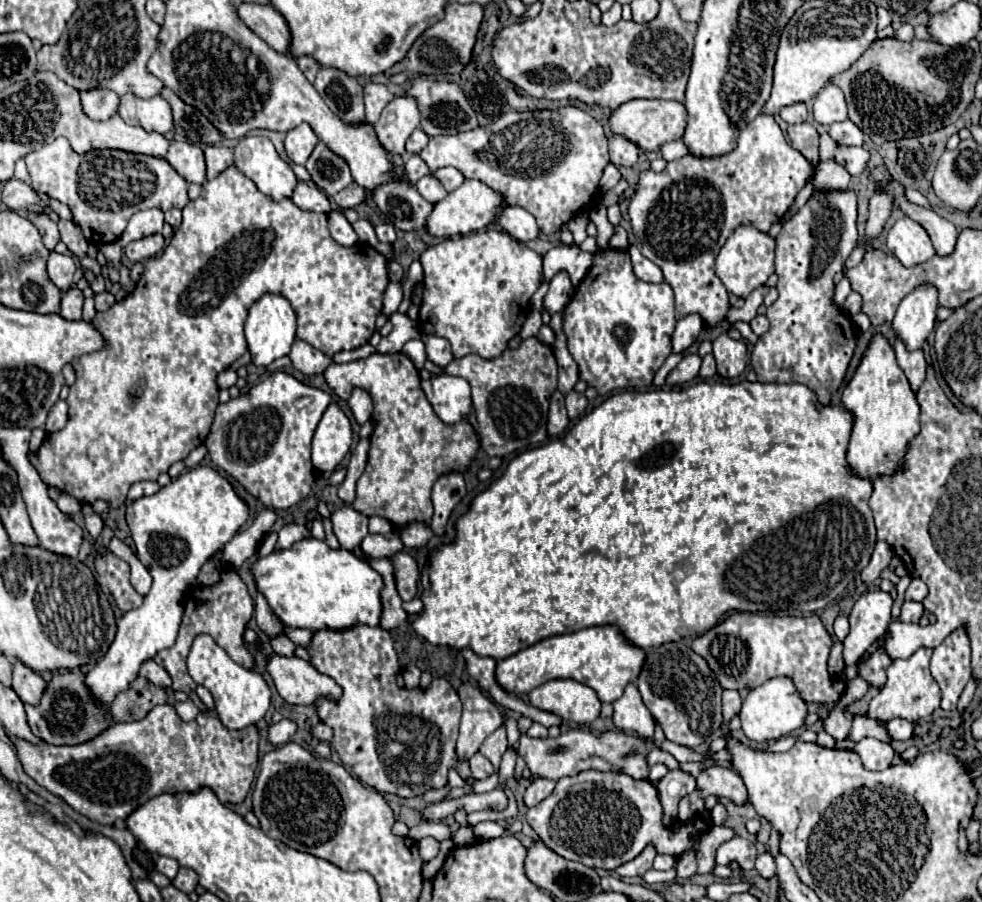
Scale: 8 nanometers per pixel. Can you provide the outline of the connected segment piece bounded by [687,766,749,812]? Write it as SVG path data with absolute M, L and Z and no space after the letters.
M709 766L699 772L697 790L687 795L692 812L704 812L705 796L709 794L725 796L735 804L745 804L749 800L741 776L735 770L723 766Z

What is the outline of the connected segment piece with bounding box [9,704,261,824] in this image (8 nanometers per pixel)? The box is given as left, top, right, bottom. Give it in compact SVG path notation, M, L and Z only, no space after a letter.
M161 704L155 706L143 720L115 724L105 730L91 742L79 746L51 746L45 742L31 744L9 736L15 744L17 756L23 764L23 770L51 794L63 798L71 808L81 812L93 822L113 824L115 820L125 820L137 806L149 798L171 792L171 790L197 790L209 786L223 804L239 804L245 800L251 784L255 780L255 770L259 762L259 730L257 726L247 726L243 730L229 730L221 724L215 710L203 710L195 720L185 722L179 718L173 706Z

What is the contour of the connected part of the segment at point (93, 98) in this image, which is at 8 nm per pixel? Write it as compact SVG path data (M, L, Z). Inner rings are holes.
M87 90L79 92L81 94L81 106L83 112L91 120L107 120L117 112L119 106L119 96L111 90Z

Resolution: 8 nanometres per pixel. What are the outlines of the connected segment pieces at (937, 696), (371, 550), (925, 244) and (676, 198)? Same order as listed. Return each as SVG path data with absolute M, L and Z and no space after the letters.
M919 648L913 656L905 660L893 660L887 668L887 682L879 690L879 694L871 700L869 716L877 718L879 722L887 722L893 716L905 718L909 722L917 722L921 718L931 716L941 706L941 690L939 684L935 684L931 672L929 672L929 660L931 660L931 648Z
M369 534L363 542L361 548L367 558L391 558L395 552L403 550L403 542L395 534Z
M901 216L893 224L887 234L887 248L903 266L917 266L935 256L935 248L925 228L909 216Z
M759 114L751 124L747 124L737 138L737 148L729 154L713 158L687 154L679 160L667 162L665 170L659 174L653 170L641 172L637 190L633 192L627 210L631 218L631 230L643 256L663 270L665 282L673 288L677 318L697 312L707 326L713 326L727 316L729 292L715 274L715 258L721 246L741 224L751 224L757 230L767 232L771 224L781 220L783 214L791 208L797 192L809 178L809 172L811 164L787 144L779 124L771 114Z

